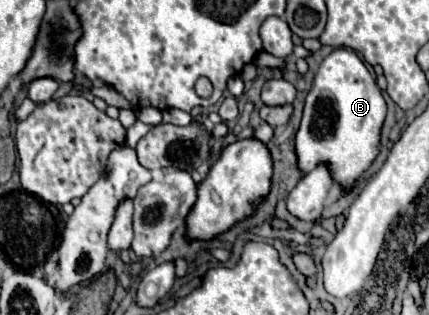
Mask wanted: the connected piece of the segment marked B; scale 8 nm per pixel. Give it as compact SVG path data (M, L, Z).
M350 48L330 52L314 76L312 88L306 96L302 122L296 132L296 158L300 174L310 172L318 160L330 160L334 180L338 180L338 186L344 192L350 192L380 154L384 118L386 100L356 52Z

